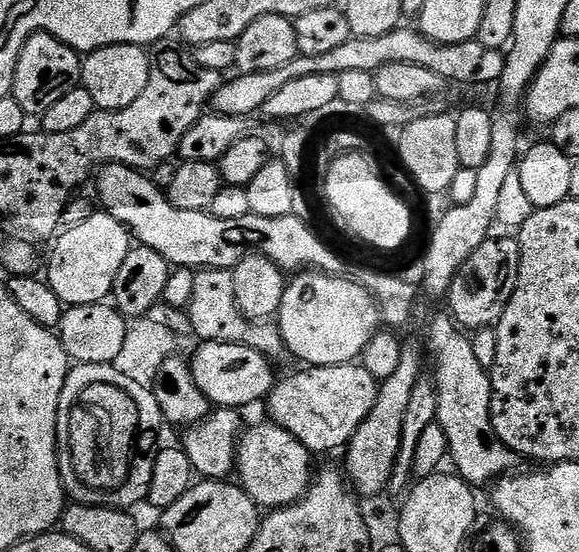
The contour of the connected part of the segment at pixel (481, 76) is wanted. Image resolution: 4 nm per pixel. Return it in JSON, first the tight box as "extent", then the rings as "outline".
{"extent":[213,26,506,118],"outline":[[[400,26],[389,34],[381,34],[381,38],[357,38],[352,36],[351,39],[345,41],[341,46],[337,46],[337,50],[329,50],[329,54],[321,54],[320,56],[296,56],[293,62],[289,62],[285,66],[281,66],[277,70],[265,70],[257,74],[249,74],[248,76],[239,74],[234,78],[228,79],[217,90],[213,101],[213,108],[220,116],[242,116],[244,118],[254,117],[254,112],[258,113],[265,106],[265,102],[269,102],[269,98],[273,98],[273,94],[277,94],[277,90],[289,82],[293,82],[293,78],[309,78],[309,74],[329,74],[330,76],[340,76],[345,74],[345,70],[361,70],[374,74],[381,66],[389,66],[391,62],[409,62],[413,66],[425,66],[425,70],[433,70],[433,74],[440,76],[444,82],[456,80],[459,84],[491,84],[498,85],[501,74],[505,70],[506,55],[500,50],[489,50],[489,46],[481,46],[478,38],[466,40],[465,42],[457,42],[456,44],[439,44],[435,40],[430,40],[428,36],[416,30],[414,27]]]}

